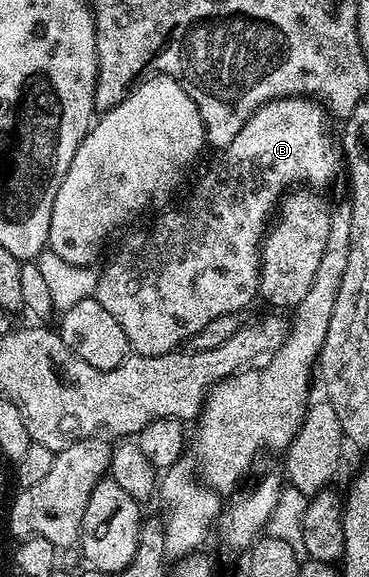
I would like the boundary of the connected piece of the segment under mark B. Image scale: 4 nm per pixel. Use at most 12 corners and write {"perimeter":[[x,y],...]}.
{"perimeter":[[308,95],[252,110],[99,270],[131,352],[257,296],[280,198],[342,169]]}

